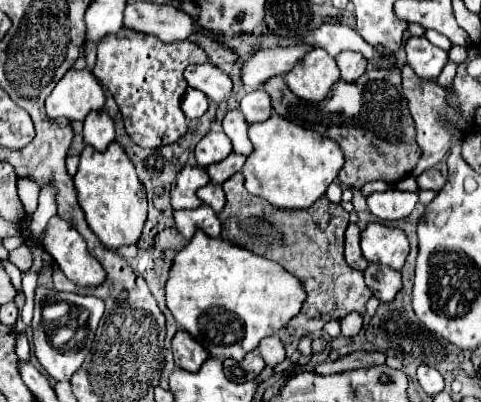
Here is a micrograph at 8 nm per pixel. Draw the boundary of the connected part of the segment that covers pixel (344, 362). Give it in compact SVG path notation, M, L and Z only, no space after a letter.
M354 351L350 355L340 357L338 361L328 361L320 363L314 371L318 375L322 373L338 373L338 371L348 371L348 369L360 369L360 367L370 367L370 365L382 365L386 355L382 353L372 353L372 351Z

